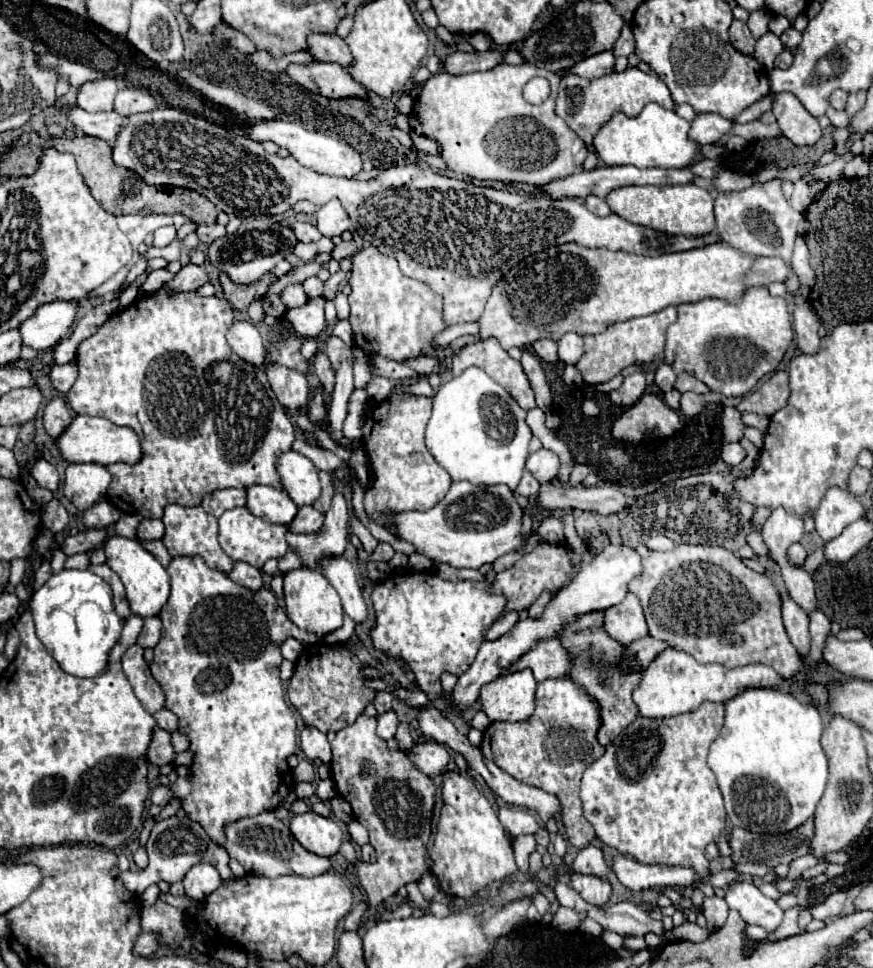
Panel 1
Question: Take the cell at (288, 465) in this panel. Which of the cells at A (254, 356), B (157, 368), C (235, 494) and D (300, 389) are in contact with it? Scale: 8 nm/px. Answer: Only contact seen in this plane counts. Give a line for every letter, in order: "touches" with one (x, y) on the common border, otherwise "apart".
A: apart
B: touches (275, 467)
C: apart
D: apart

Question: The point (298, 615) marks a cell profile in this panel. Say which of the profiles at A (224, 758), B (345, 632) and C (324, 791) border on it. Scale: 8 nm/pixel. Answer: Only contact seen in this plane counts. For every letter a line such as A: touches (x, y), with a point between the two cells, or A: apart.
A: touches (297, 625)
B: touches (337, 628)
C: apart

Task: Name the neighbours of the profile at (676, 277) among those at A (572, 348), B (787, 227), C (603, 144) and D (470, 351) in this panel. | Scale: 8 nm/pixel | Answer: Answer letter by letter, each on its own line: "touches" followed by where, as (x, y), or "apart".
A: touches (570, 331)
B: touches (738, 250)
C: apart
D: touches (497, 341)

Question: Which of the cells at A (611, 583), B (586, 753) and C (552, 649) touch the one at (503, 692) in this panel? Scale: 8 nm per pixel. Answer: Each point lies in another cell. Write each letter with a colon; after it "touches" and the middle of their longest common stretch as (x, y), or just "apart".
A: touches (488, 683)
B: touches (528, 717)
C: touches (524, 669)

